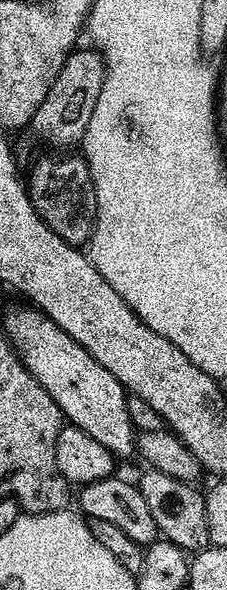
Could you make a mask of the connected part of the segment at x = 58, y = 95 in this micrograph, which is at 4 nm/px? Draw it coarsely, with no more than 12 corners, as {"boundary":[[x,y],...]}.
{"boundary":[[75,49],[32,128],[54,147],[81,144],[106,76]]}

